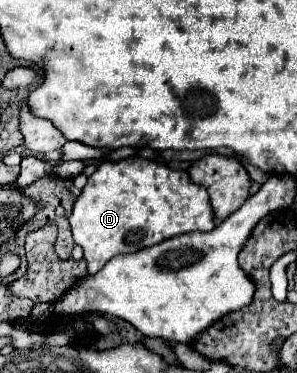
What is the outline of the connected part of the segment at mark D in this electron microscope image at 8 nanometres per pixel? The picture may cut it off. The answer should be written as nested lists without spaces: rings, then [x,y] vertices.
[[[131,157],[119,163],[101,163],[73,205],[69,217],[73,241],[83,247],[87,270],[95,274],[103,265],[125,253],[157,245],[169,237],[215,227],[209,195],[195,185],[187,171],[175,171],[163,161]]]

